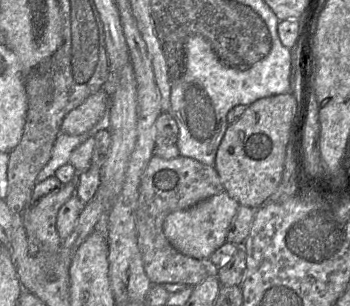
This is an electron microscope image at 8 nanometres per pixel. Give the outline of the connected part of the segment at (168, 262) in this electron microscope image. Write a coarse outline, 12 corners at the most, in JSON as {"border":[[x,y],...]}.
{"border":[[151,157],[135,224],[152,284],[194,287],[217,276],[210,259],[176,250],[170,213],[222,191],[214,166]]}

